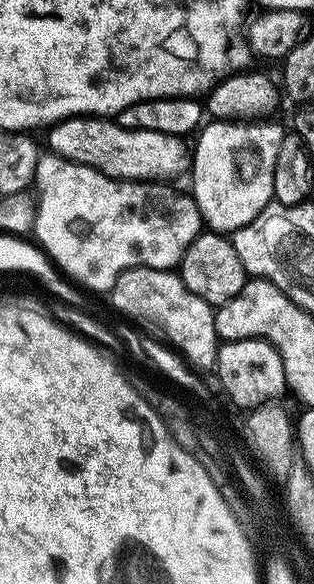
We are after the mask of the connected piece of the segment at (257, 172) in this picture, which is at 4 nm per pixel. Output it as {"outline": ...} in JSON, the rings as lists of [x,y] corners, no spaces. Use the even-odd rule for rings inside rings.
{"outline":[[[209,121],[200,128],[199,134],[196,136],[196,139],[198,138],[197,144],[192,144],[191,147],[191,176],[193,175],[191,194],[193,200],[197,203],[202,224],[204,224],[208,230],[218,233],[232,233],[237,231],[243,225],[250,223],[255,217],[259,217],[259,213],[264,207],[274,202],[273,190],[275,189],[276,154],[279,153],[280,142],[283,141],[287,131],[285,127],[281,128],[279,124],[273,122],[274,121]]]}

